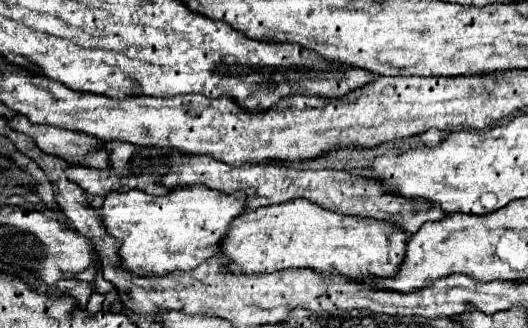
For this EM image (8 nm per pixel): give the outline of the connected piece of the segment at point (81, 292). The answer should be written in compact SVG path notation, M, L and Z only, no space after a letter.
M63 279L63 281L57 281L55 287L57 287L61 293L75 297L75 299L79 301L79 307L83 307L83 309L85 309L87 299L89 299L89 295L91 295L91 291L93 291L91 285L87 285L85 281L79 281L79 279Z

